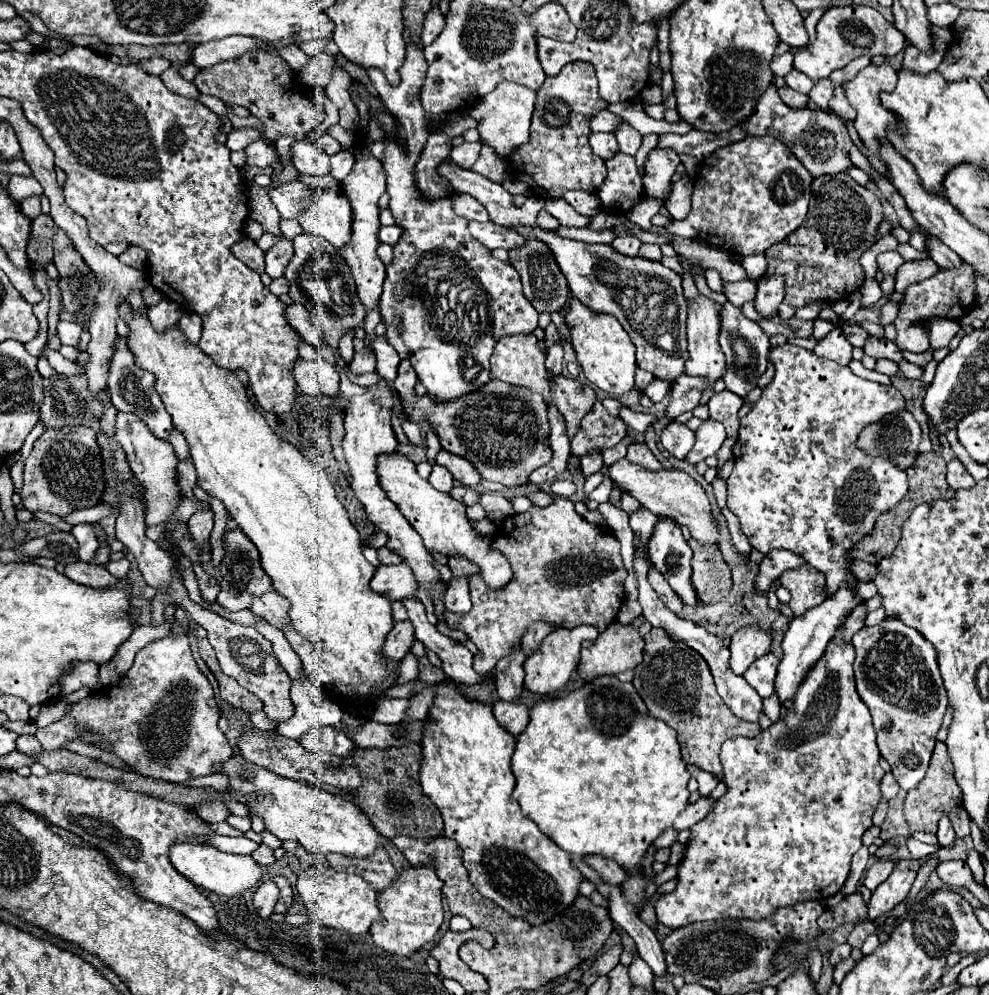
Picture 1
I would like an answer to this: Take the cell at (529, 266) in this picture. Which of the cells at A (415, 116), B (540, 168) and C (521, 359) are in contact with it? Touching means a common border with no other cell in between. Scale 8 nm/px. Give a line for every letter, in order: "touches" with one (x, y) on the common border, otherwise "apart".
A: touches (522, 287)
B: apart
C: apart

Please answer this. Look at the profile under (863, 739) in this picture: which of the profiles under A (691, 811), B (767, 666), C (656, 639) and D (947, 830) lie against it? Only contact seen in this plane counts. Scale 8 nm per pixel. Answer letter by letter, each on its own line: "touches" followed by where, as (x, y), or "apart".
A: touches (705, 815)
B: apart
C: touches (721, 747)
D: apart

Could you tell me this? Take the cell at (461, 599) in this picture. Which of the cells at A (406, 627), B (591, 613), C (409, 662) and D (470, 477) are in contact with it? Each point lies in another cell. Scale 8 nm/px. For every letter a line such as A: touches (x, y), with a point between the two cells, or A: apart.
A: apart
B: touches (470, 601)
C: apart
D: apart

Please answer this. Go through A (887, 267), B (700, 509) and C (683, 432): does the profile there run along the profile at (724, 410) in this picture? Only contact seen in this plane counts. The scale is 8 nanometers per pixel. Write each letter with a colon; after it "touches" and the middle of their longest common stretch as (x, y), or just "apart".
A: apart
B: apart
C: apart

